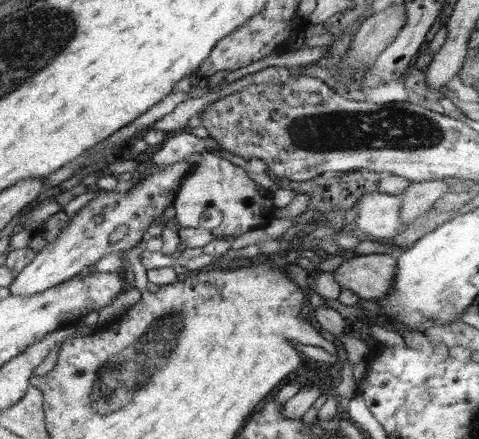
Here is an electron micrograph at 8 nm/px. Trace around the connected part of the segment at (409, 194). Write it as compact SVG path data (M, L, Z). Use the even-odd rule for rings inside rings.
M432 180L426 182L410 182L402 193L402 218L404 226L418 219L431 209L434 202L442 199L448 189L446 180Z

